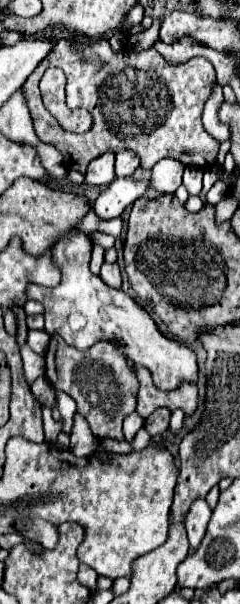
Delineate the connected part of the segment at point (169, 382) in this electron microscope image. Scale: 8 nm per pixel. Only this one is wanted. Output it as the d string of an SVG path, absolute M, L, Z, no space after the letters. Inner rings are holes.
M85 232L69 234L53 248L53 262L61 270L61 282L55 288L27 286L27 298L45 304L45 330L49 334L59 334L69 346L77 350L87 350L99 340L117 340L125 344L125 356L135 362L135 366L147 366L153 374L153 382L161 390L173 390L183 380L197 380L197 358L181 342L163 336L153 322L153 318L123 290L109 288L99 276L91 274L89 258L93 244Z

